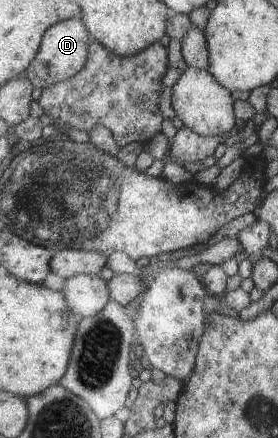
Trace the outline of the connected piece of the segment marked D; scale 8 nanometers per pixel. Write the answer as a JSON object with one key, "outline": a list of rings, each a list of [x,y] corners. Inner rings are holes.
{"outline":[[[80,17],[71,18],[50,27],[47,34],[44,35],[39,55],[25,70],[22,77],[30,79],[34,87],[40,88],[42,91],[56,83],[72,78],[76,73],[83,71],[84,65],[88,62],[92,39]]]}

